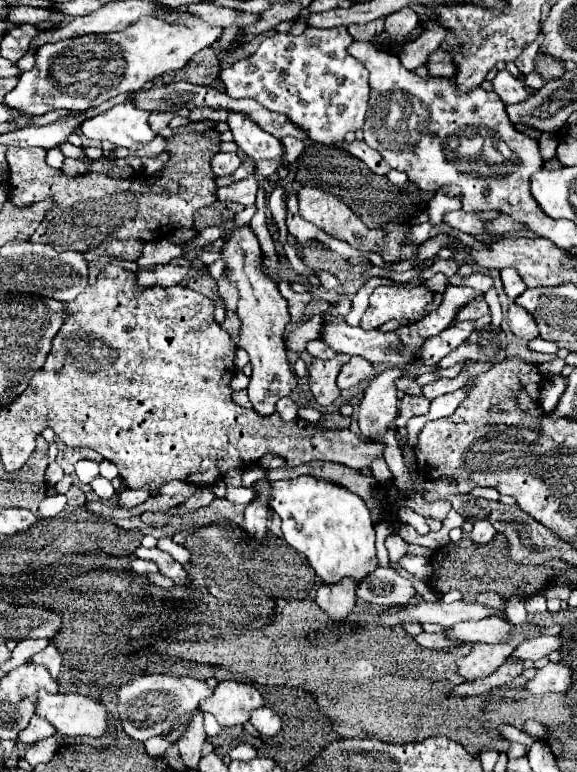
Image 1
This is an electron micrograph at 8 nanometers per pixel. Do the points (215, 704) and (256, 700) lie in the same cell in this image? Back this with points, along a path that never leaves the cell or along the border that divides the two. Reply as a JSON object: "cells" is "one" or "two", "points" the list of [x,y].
{"cells":"one","points":[[250,704]]}

